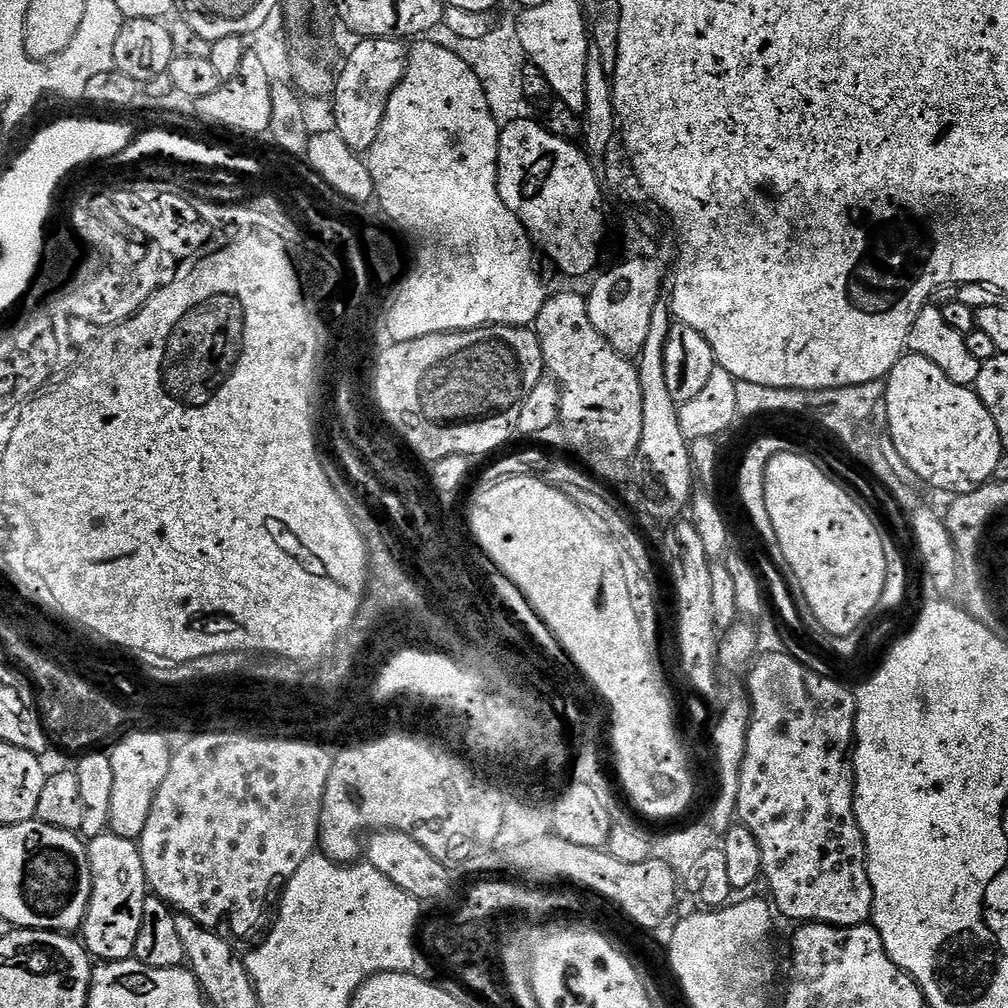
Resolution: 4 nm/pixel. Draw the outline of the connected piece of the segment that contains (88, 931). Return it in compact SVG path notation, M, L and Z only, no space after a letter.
M109 830L87 841L87 845L92 889L82 925L82 943L89 956L97 961L131 960L135 957L138 930L142 927L142 906L146 906L146 898L150 895L139 843L116 836Z

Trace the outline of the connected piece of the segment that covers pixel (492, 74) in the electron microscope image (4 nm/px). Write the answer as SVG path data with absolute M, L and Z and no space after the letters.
M515 15L500 18L489 34L480 40L460 38L443 23L434 26L428 32L426 40L427 43L442 46L443 49L457 54L462 62L466 62L474 70L474 74L478 75L478 80L482 83L483 93L486 94L497 125L504 127L529 119L532 104L525 96L522 85L523 68L528 62L528 57L519 39Z

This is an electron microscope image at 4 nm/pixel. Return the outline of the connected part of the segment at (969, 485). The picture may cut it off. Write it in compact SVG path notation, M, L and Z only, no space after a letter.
M911 354L900 357L886 381L882 403L882 414L884 412L888 419L886 433L893 439L903 461L914 470L921 482L940 492L959 494L973 492L993 479L998 458L1006 455L1006 450L1000 441L998 426L994 426L994 418L990 418L990 410L986 410L975 390L969 386L958 386L958 382L950 382L950 378L946 378L934 362Z

